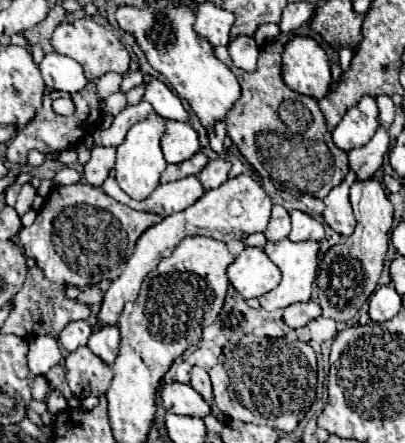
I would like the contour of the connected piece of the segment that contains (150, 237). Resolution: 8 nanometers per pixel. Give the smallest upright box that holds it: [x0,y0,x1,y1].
[95,176,273,328]

